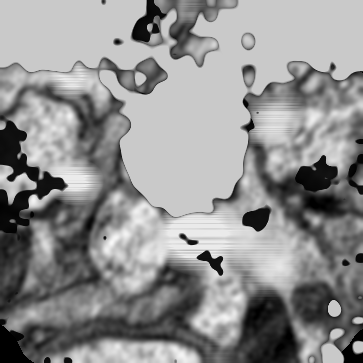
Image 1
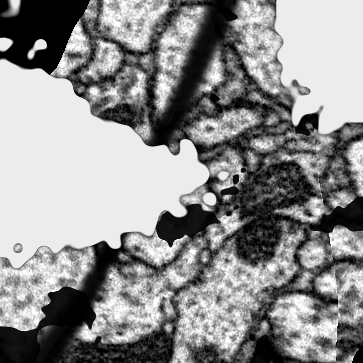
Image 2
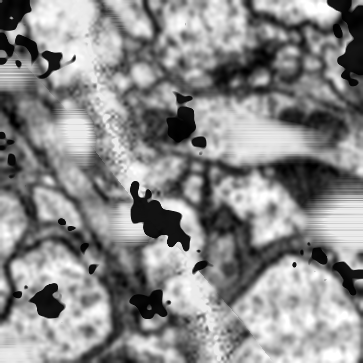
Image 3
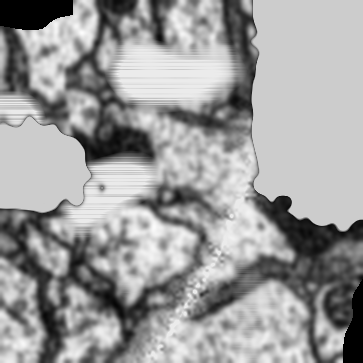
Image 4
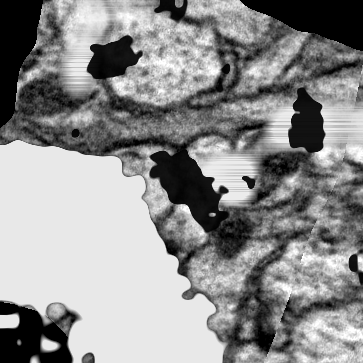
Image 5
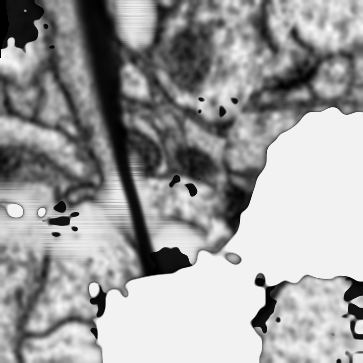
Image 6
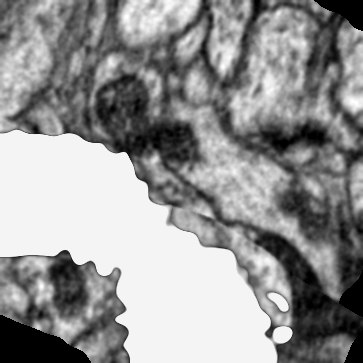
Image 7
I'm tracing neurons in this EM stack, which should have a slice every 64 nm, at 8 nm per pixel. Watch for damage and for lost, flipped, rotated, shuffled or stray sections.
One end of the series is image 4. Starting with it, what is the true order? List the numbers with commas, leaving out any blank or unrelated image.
4, 2, 7, 3, 1, 5, 6

